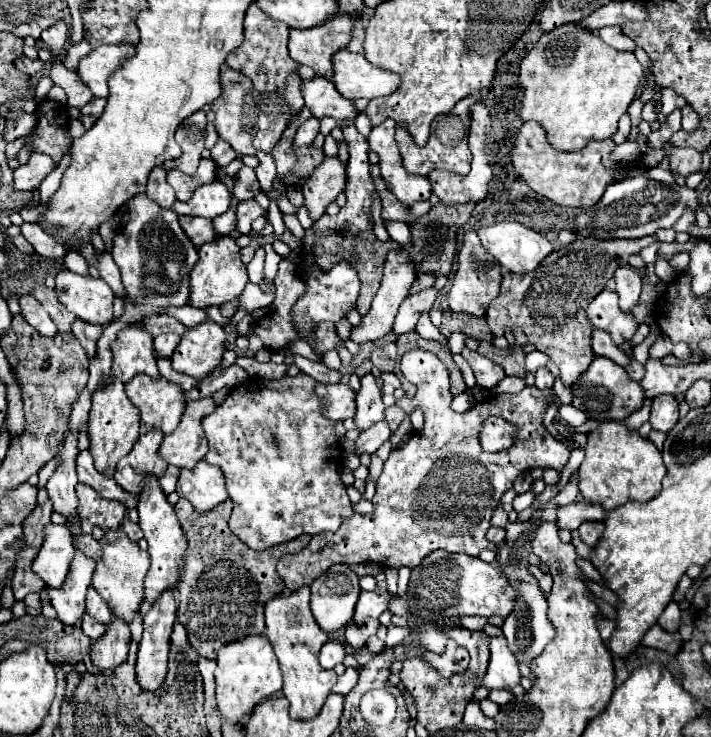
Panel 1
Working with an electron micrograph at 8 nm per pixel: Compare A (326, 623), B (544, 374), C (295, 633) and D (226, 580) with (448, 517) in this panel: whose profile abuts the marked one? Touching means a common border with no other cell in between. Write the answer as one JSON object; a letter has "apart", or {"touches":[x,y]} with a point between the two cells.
{"A":{"touches":[327,569]},"B":{"touches":[542,389]},"C":{"touches":[301,587]},"D":{"touches":[279,574]}}

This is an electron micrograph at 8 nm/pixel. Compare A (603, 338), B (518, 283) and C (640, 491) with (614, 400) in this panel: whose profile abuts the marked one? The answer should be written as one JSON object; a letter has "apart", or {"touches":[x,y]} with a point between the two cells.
{"A":{"touches":[611,360]},"B":{"touches":[583,372]},"C":{"touches":[611,419]}}

